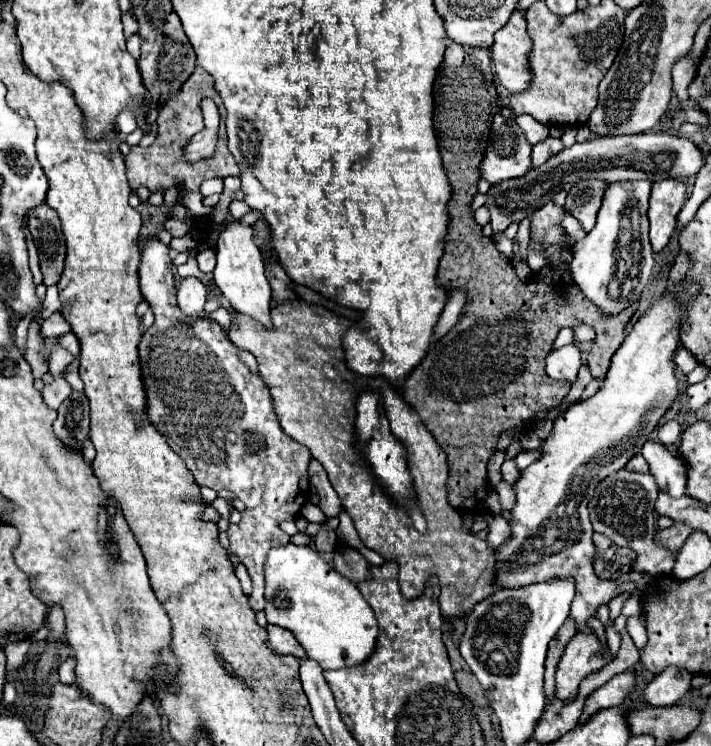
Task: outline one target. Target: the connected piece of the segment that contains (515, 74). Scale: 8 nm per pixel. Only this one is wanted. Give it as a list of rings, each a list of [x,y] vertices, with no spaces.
[[[515,11],[505,25],[505,29],[497,31],[497,39],[491,47],[491,59],[495,65],[495,75],[499,83],[511,93],[527,91],[531,85],[531,39],[527,35],[525,17],[521,11]]]

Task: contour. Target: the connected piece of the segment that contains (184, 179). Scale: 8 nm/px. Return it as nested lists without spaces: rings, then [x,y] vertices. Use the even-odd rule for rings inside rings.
[[[197,67],[193,71],[193,75],[189,77],[189,83],[185,83],[185,87],[181,89],[181,95],[175,95],[163,109],[161,109],[161,115],[157,119],[157,127],[159,127],[159,133],[157,133],[157,139],[149,145],[149,147],[143,148],[140,146],[132,146],[129,155],[125,157],[125,167],[127,167],[127,179],[129,179],[129,185],[131,189],[137,189],[137,187],[147,187],[149,191],[155,191],[157,187],[163,187],[163,189],[169,189],[169,187],[175,187],[175,185],[181,185],[185,191],[199,191],[199,185],[201,181],[205,179],[211,179],[211,177],[219,177],[219,179],[225,179],[229,175],[239,175],[239,167],[233,159],[233,155],[229,153],[227,149],[227,133],[225,133],[225,107],[221,103],[221,97],[219,93],[215,91],[215,85],[213,85],[213,77]],[[203,97],[211,97],[217,105],[219,105],[219,111],[221,111],[221,125],[219,125],[219,141],[217,141],[217,147],[215,147],[215,155],[209,159],[209,161],[195,161],[195,163],[189,163],[185,159],[181,159],[181,151],[185,149],[185,145],[189,143],[189,139],[199,133],[203,129],[203,115],[201,115],[201,99]]]

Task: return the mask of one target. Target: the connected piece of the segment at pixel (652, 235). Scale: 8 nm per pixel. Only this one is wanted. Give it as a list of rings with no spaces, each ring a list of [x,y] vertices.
[[[663,179],[653,183],[651,189],[651,227],[649,227],[649,239],[655,253],[663,251],[675,231],[677,225],[677,213],[685,205],[687,191],[685,185],[677,179]]]

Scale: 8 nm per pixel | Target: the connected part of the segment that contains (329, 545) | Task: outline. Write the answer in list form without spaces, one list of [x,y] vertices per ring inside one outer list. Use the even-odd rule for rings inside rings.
[[[321,525],[319,533],[313,537],[313,543],[315,543],[315,549],[325,555],[325,553],[333,553],[335,551],[335,543],[337,543],[337,535],[331,527],[327,525]]]

